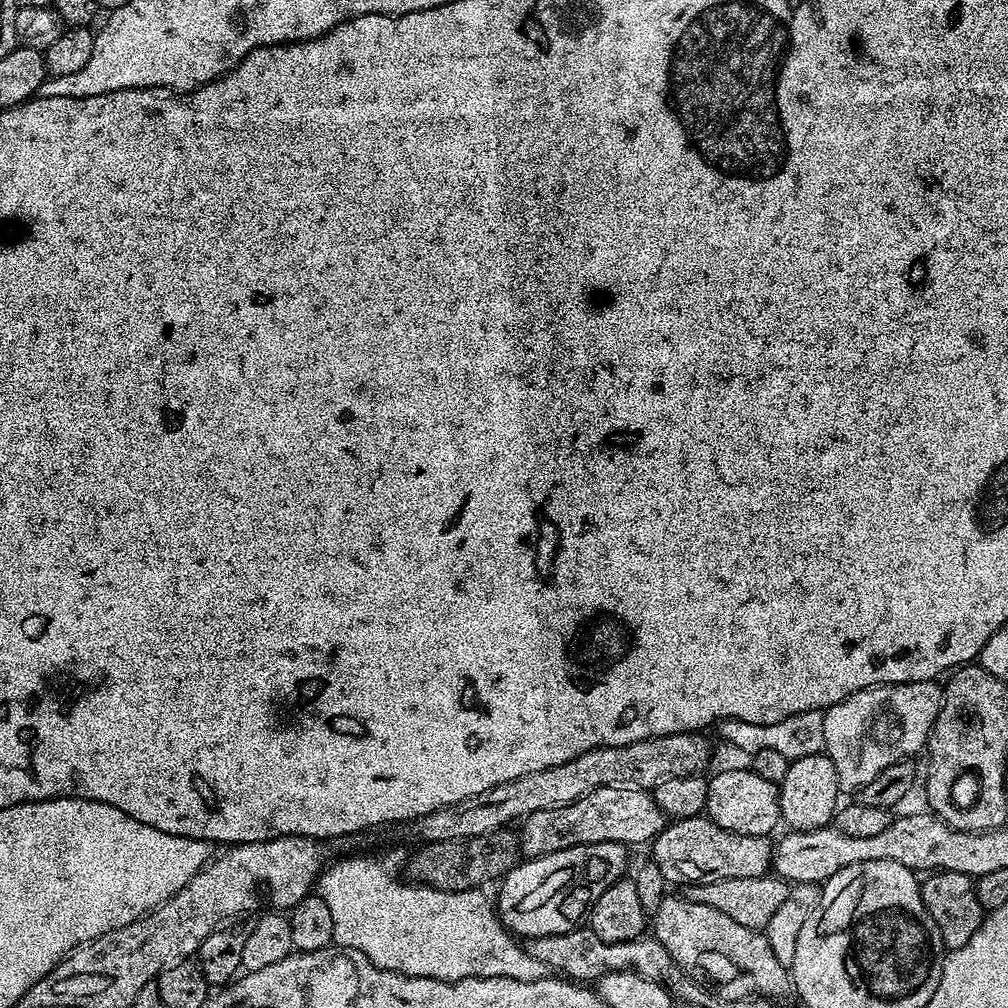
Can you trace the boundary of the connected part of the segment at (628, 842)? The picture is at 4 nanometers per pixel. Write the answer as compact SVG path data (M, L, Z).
M599 788L561 808L538 810L524 817L519 825L518 835L521 853L531 858L594 842L618 842L625 846L647 845L655 840L664 827L664 811L656 804L655 795L651 791Z

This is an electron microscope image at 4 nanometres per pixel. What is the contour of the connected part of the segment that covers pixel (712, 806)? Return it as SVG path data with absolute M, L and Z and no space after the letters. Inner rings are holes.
M747 767L732 768L729 772L720 772L708 780L708 807L706 815L718 826L734 834L768 836L781 823L780 794L777 785L758 778Z

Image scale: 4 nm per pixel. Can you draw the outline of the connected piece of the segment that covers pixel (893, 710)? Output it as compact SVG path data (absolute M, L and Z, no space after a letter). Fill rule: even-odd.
M923 680L913 684L886 684L863 692L850 694L842 702L830 706L824 712L824 725L826 726L826 742L824 752L834 762L834 770L840 779L841 789L859 790L870 782L886 766L897 764L905 758L915 757L915 752L925 747L928 742L928 734L932 730L932 724L936 721L936 715L940 712L942 688L936 680ZM856 736L865 736L860 748L856 745Z

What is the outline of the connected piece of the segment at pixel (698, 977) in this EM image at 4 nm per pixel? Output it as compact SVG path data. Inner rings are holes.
M666 894L659 903L658 910L652 914L654 920L653 939L666 947L673 961L680 970L691 976L696 983L707 988L715 995L723 992L727 996L763 996L776 998L790 988L790 972L770 950L770 942L763 931L742 926L742 922L734 922L726 914L722 914L717 907L706 906L705 903L696 903L683 895Z

